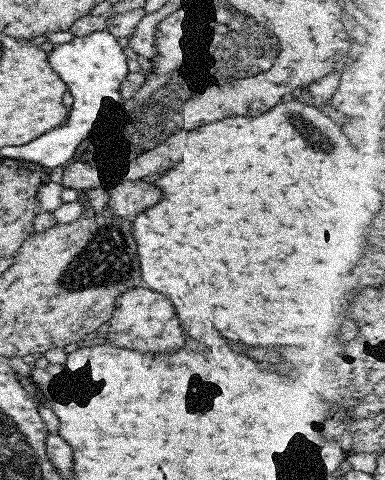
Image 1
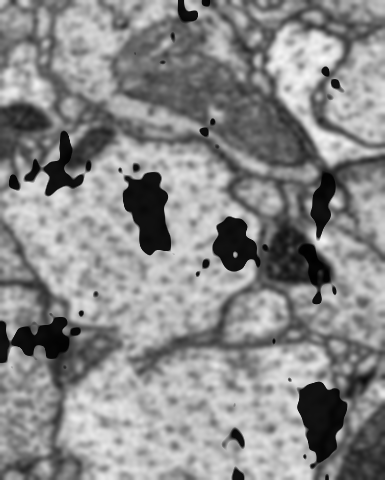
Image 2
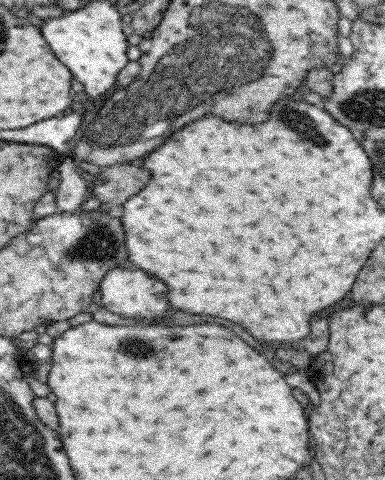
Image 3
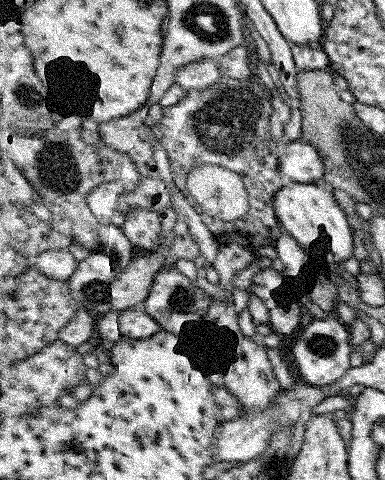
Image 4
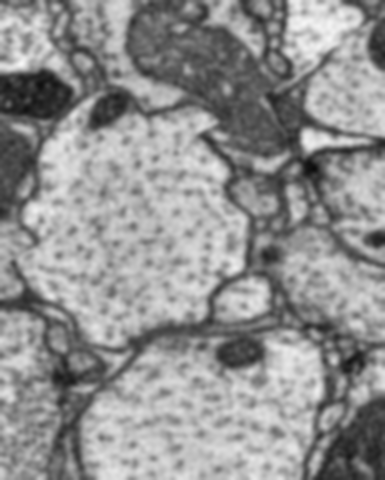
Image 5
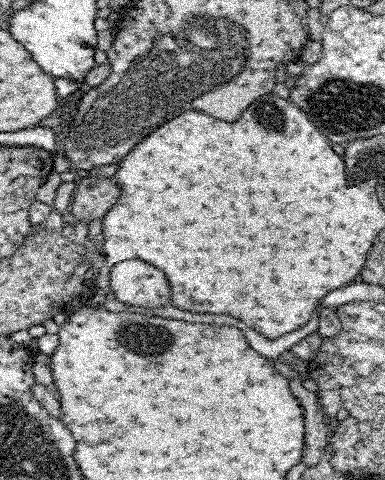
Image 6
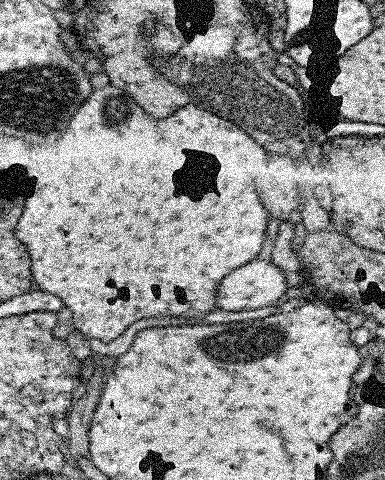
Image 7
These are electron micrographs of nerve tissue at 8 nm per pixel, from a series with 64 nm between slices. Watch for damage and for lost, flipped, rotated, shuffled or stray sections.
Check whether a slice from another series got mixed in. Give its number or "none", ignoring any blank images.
4

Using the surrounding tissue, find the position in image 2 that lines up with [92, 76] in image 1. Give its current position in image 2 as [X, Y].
[295, 70]

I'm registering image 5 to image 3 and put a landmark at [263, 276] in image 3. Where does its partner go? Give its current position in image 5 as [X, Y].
[118, 283]

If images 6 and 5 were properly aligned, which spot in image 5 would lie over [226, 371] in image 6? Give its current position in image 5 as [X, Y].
[160, 383]

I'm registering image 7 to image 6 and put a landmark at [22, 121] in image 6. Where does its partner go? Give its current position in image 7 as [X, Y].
[352, 113]

